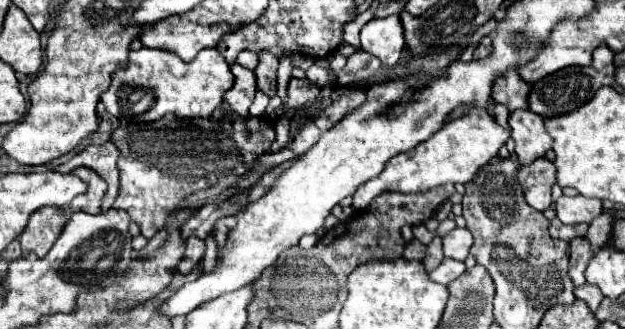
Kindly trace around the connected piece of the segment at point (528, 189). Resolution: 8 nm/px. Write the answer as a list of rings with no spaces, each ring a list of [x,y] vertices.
[[[538,158],[528,166],[522,166],[518,170],[518,180],[524,188],[526,202],[532,208],[538,208],[544,212],[552,204],[552,186],[556,184],[556,172],[554,164],[548,158]]]

